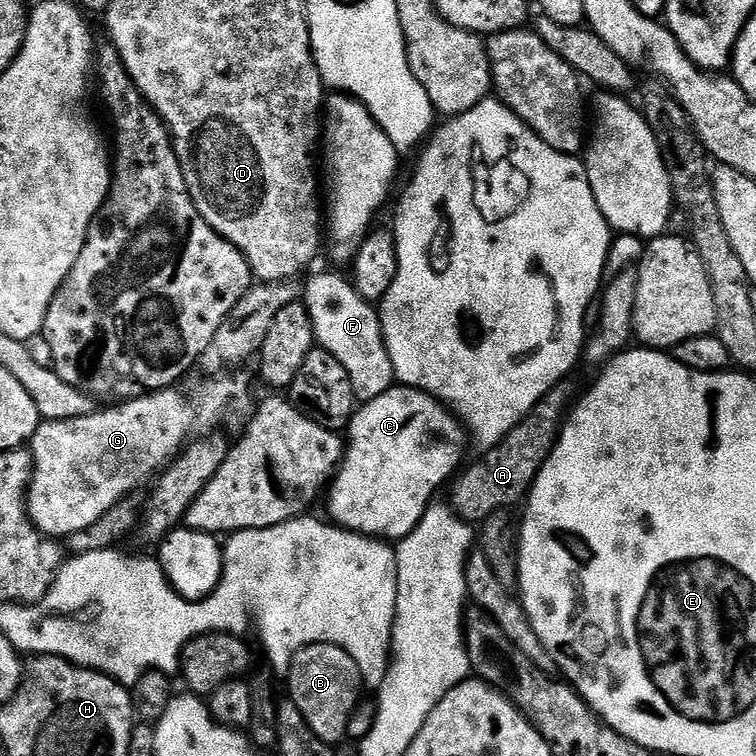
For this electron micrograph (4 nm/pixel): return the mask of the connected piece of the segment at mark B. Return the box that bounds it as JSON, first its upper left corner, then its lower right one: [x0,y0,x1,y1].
[286,644,362,746]

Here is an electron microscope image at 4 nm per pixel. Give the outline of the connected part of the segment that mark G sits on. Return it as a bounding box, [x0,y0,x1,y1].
[27,387,196,538]

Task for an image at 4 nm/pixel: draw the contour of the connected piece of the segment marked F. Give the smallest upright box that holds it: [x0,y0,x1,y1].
[302,272,393,402]

